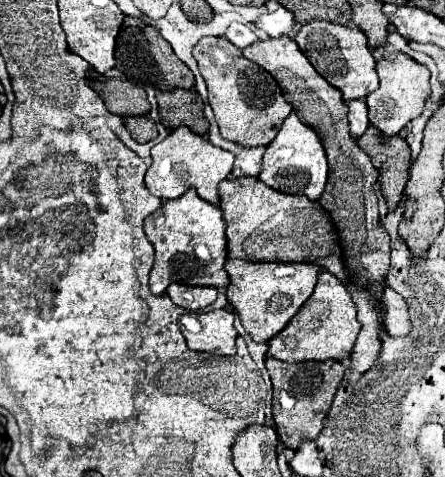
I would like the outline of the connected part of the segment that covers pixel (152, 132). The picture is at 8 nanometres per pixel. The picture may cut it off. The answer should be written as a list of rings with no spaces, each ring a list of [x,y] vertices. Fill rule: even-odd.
[[[128,116],[124,120],[124,126],[136,142],[150,142],[158,136],[156,124],[150,116]]]

